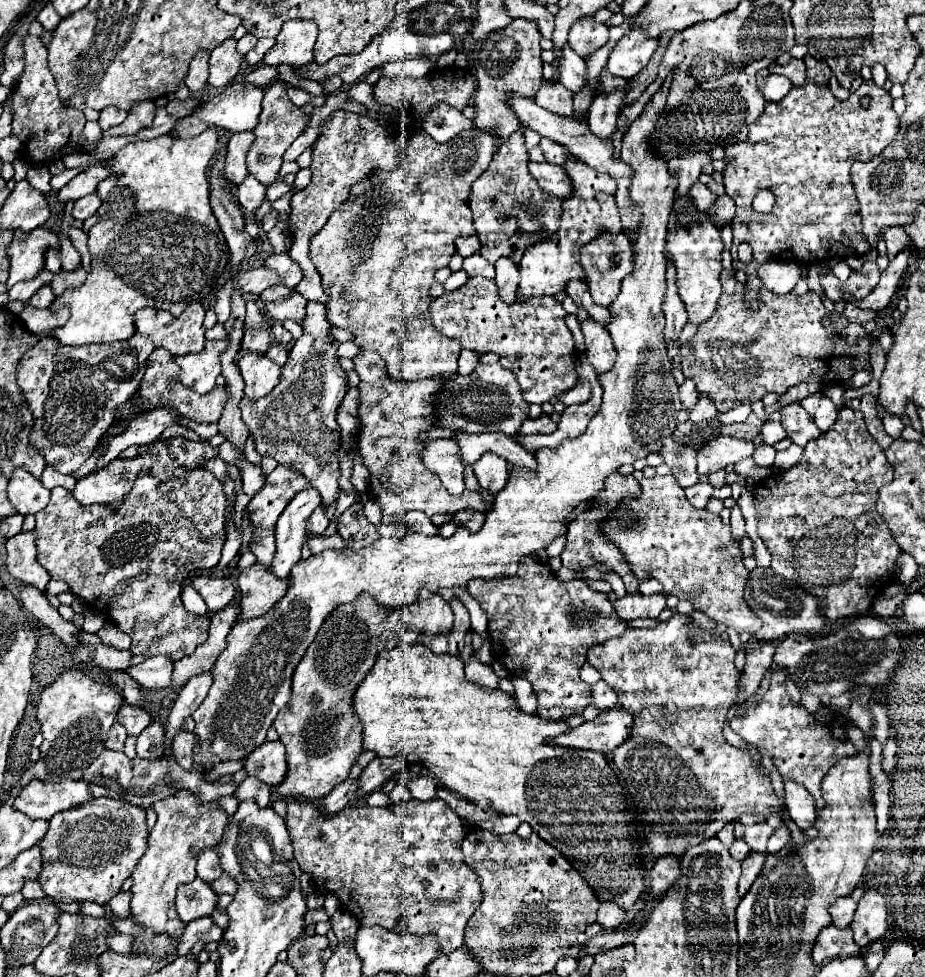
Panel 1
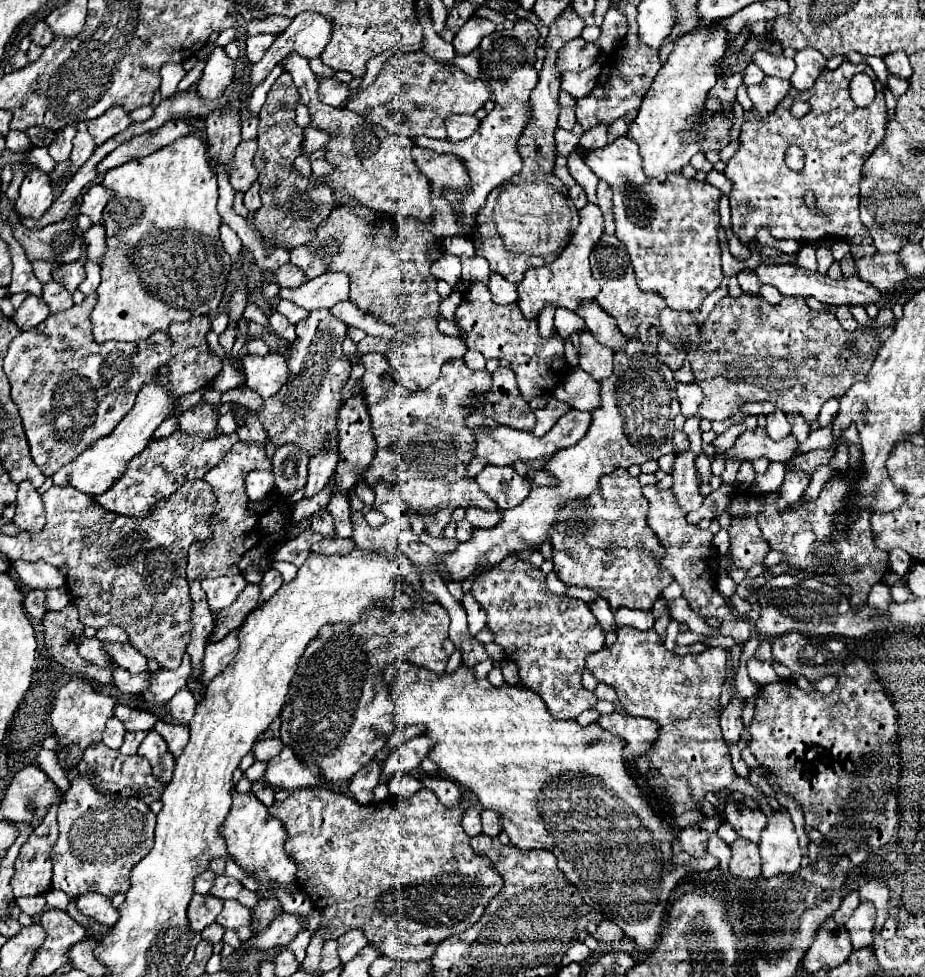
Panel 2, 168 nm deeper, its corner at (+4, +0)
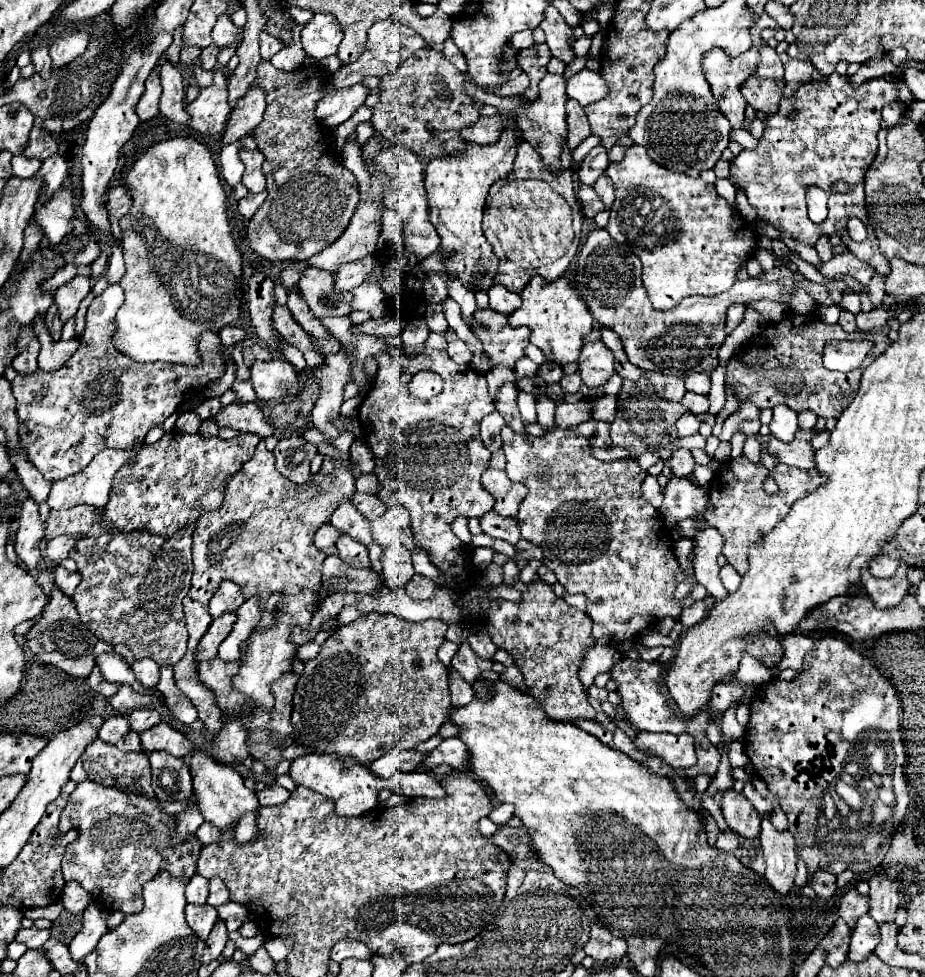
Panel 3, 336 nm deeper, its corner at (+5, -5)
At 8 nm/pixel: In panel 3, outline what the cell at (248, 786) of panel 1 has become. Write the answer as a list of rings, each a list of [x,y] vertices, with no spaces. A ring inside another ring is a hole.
[[[272,785],[272,787],[266,787],[266,789],[262,789],[260,793],[258,793],[258,799],[260,799],[260,803],[266,807],[266,805],[280,805],[280,803],[284,803],[286,799],[290,797],[290,793],[286,791],[286,789],[282,789],[280,785]]]

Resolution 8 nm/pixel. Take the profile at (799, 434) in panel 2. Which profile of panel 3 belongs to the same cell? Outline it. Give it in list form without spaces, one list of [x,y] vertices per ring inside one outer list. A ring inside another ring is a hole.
[[[802,411],[802,413],[798,413],[798,427],[800,429],[812,429],[814,425],[816,425],[816,419],[818,419],[818,415],[816,413],[812,413],[812,411]]]

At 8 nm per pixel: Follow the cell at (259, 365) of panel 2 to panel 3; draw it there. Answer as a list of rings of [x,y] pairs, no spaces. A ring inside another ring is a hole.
[[[280,357],[272,361],[256,361],[250,367],[250,379],[260,401],[280,401],[300,391],[296,369]]]

